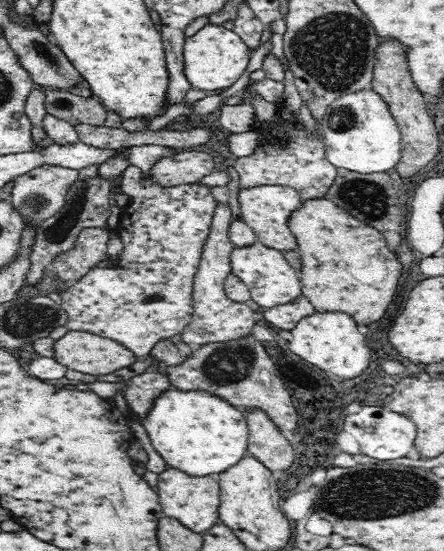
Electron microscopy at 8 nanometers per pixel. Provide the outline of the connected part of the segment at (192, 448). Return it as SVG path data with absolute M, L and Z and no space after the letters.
M170 388L165 390L154 399L141 423L147 431L153 447L167 465L183 470L191 476L209 474L217 477L223 470L235 465L248 454L246 414L237 406L229 404L225 398L205 392L205 389L178 390Z

